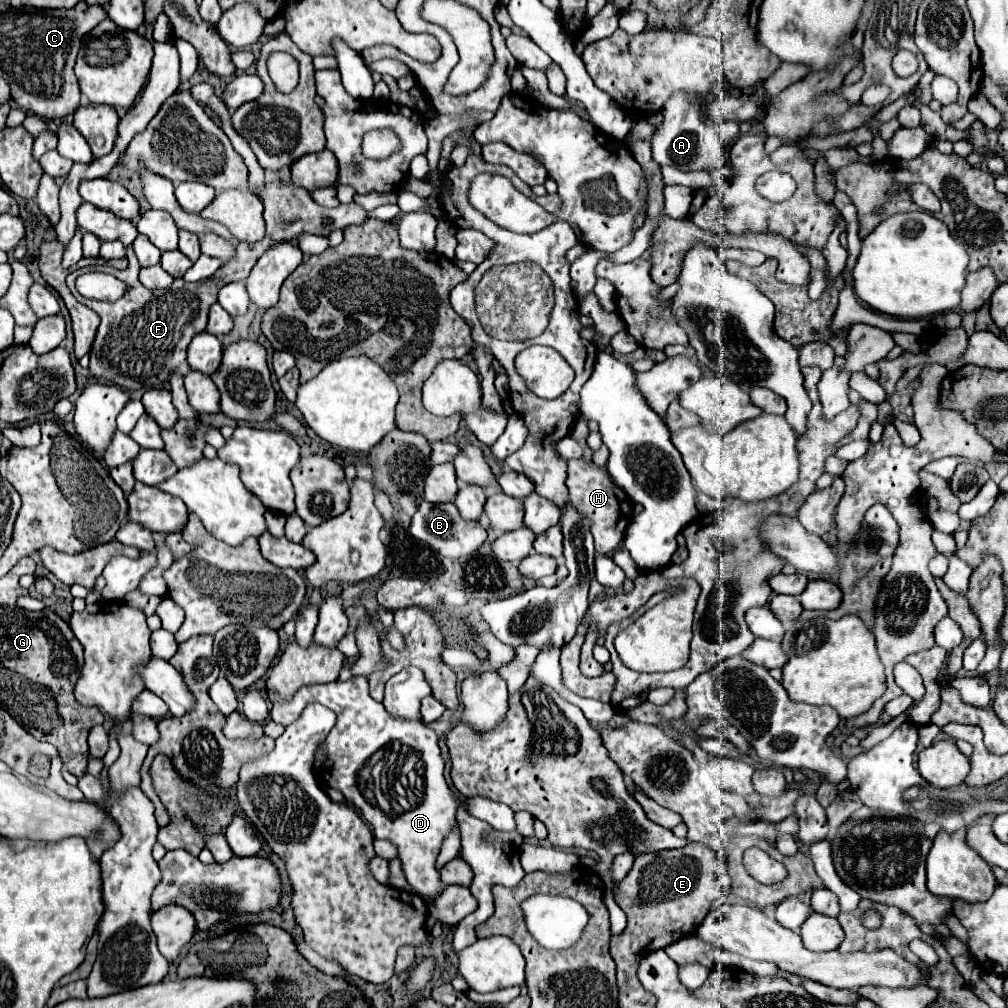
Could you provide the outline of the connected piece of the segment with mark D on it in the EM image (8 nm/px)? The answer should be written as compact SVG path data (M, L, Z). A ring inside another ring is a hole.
M365 677L303 687L291 701L275 703L271 719L281 725L291 725L309 703L321 703L337 715L337 723L325 739L321 777L331 789L341 791L347 803L355 805L377 839L389 839L397 845L407 881L419 895L433 899L443 889L435 859L443 839L457 823L457 799L443 777L443 757L435 731L423 721L391 717L385 707L369 695ZM413 755L417 755L417 781L401 781L403 767ZM397 783L401 783L401 789Z

